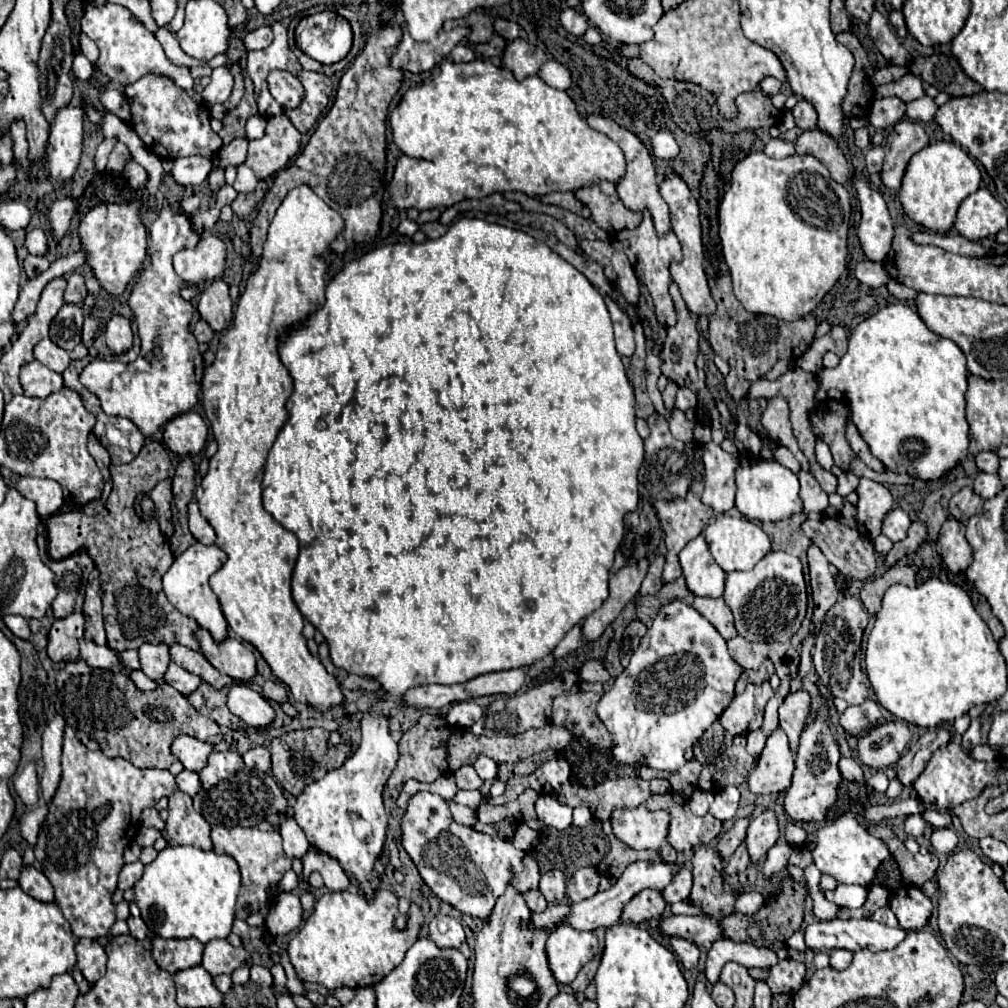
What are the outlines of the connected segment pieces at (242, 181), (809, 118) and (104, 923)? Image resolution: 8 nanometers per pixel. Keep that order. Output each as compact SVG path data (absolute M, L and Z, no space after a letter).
M245 163L237 167L237 179L235 179L233 187L239 193L253 193L253 189L257 187L257 177Z
M799 99L799 103L793 107L793 117L795 123L801 131L809 131L809 129L819 129L817 127L817 111L813 109L813 105L805 99Z
M71 725L65 727L61 766L61 783L47 809L45 823L37 837L35 857L43 865L43 873L55 889L55 901L69 921L73 935L99 939L107 937L113 923L117 921L113 893L117 889L119 871L125 865L123 849L129 845L131 835L135 835L139 829L141 811L145 807L153 807L161 797L169 797L177 789L177 783L167 769L139 769L121 757L109 759L101 751L89 751L75 737L75 729Z

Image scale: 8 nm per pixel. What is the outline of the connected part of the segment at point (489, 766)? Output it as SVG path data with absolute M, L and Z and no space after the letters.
M479 757L473 767L475 767L477 775L487 783L491 783L495 779L495 775L497 775L497 763L493 759L489 759L489 757Z

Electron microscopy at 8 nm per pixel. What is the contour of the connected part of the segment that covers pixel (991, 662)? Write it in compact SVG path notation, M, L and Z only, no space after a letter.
M937 577L917 587L891 585L867 639L865 671L877 701L895 717L935 727L975 705L997 701L1007 689L1007 665L969 595Z

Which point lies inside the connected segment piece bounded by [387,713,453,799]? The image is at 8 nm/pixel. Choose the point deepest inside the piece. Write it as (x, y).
(422, 755)

